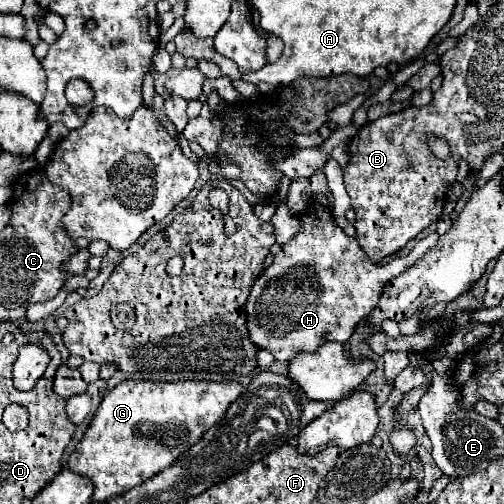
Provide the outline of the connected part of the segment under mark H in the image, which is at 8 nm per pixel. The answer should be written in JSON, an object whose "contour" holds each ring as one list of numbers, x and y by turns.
{"contour":[[313,202,311,210,307,210,307,212,301,216,301,232,299,232,295,238,291,238,287,244,283,244,283,250,275,256,273,264,255,280,255,284,253,284,253,288,251,288,251,294,249,294,249,300,247,300,247,322,249,322,249,324,253,322,253,326,249,328,251,342,255,342,255,346,259,346,259,348,269,350,269,352,271,352,277,360,281,360,281,362,287,362,289,358,293,358,293,354,301,354,301,352,305,352,305,350,317,350,321,344,331,342,331,340,345,344,345,342,351,338,351,334,355,332,355,326,357,326,361,320,365,320,365,318,369,316,369,312,373,310,373,306,377,306,379,296,381,296,381,290,383,290,383,282,389,280,389,278,391,278,391,266,381,266,381,264,369,262,369,258,365,258,365,252,359,248,357,240,351,238,351,236,347,236,347,234,337,226,337,222,333,220,329,208,323,208,321,204]]}

